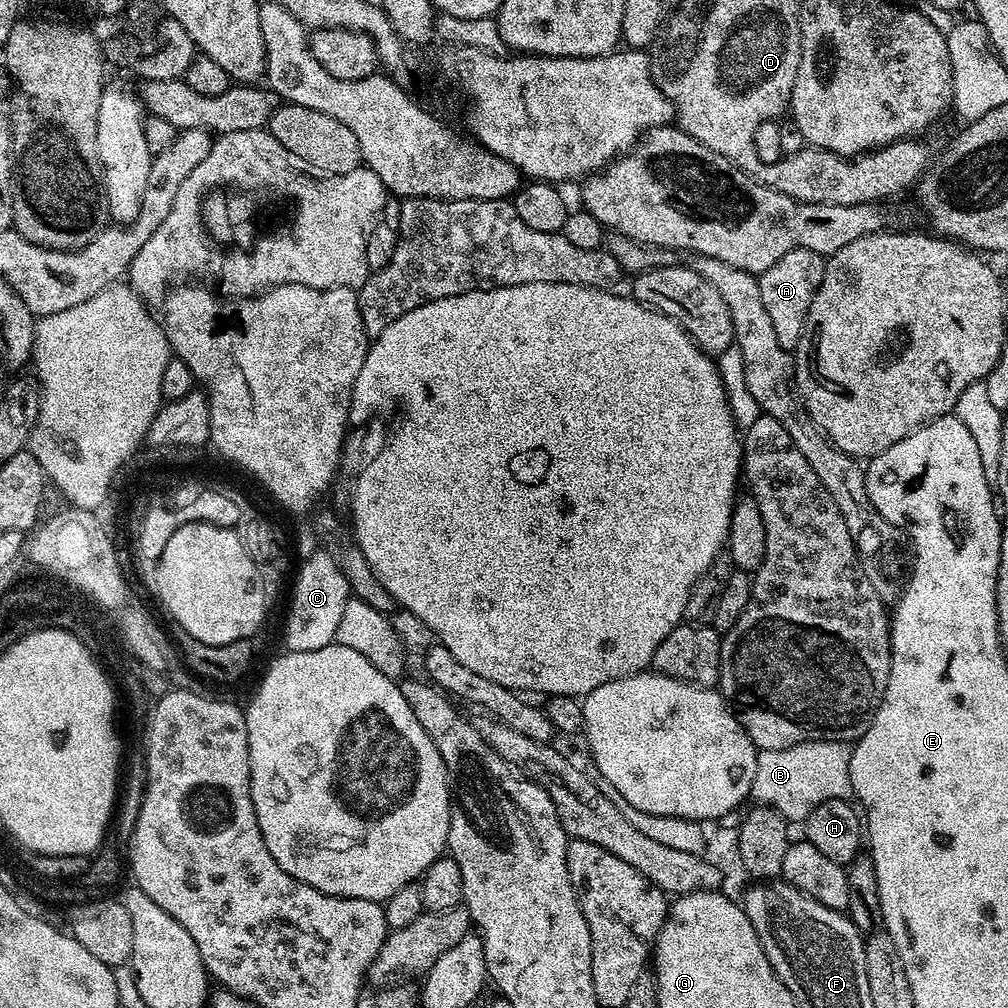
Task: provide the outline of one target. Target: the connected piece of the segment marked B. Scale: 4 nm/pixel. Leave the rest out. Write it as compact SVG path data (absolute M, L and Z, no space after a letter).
M808 740L786 750L761 749L756 757L756 776L751 799L761 807L775 809L790 822L802 822L823 801L845 800L852 796L850 782L851 745L845 741Z

